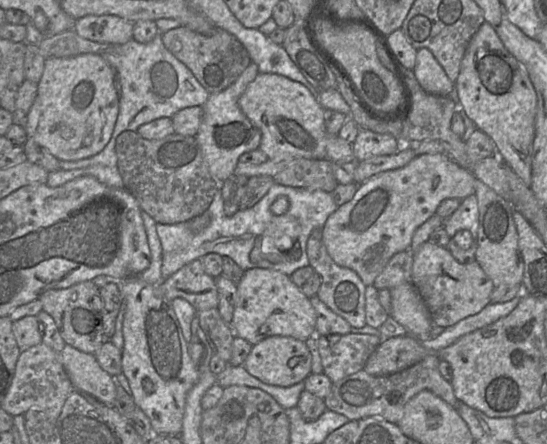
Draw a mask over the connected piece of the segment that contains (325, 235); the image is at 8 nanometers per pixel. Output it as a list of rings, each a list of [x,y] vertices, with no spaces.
[[[445,153],[420,154],[401,168],[375,174],[358,184],[354,197],[327,218],[322,228],[322,240],[327,252],[336,264],[355,271],[366,286],[373,285],[393,255],[409,250],[416,229],[436,214],[443,200],[456,198],[462,201],[475,194],[475,180],[472,172],[458,165]]]

